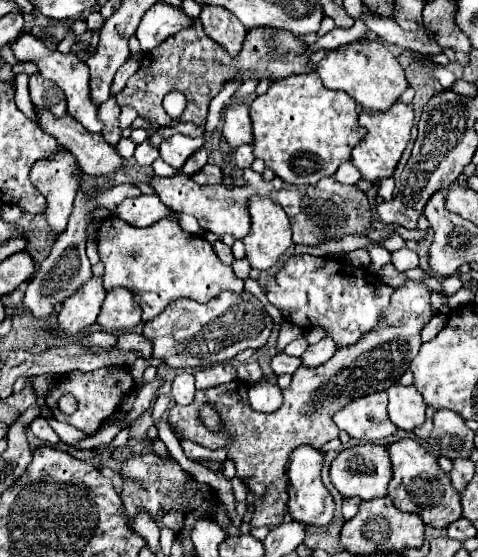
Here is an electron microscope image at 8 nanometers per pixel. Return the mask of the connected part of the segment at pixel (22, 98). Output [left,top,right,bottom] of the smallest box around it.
[16,74,38,122]

